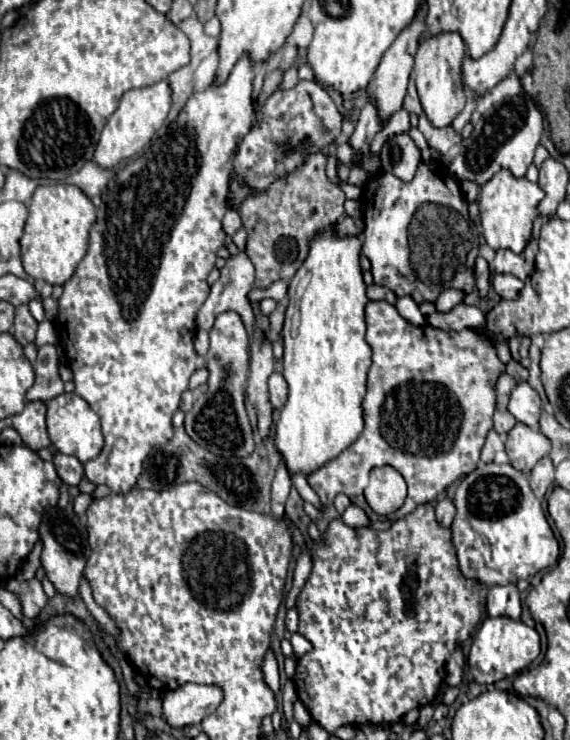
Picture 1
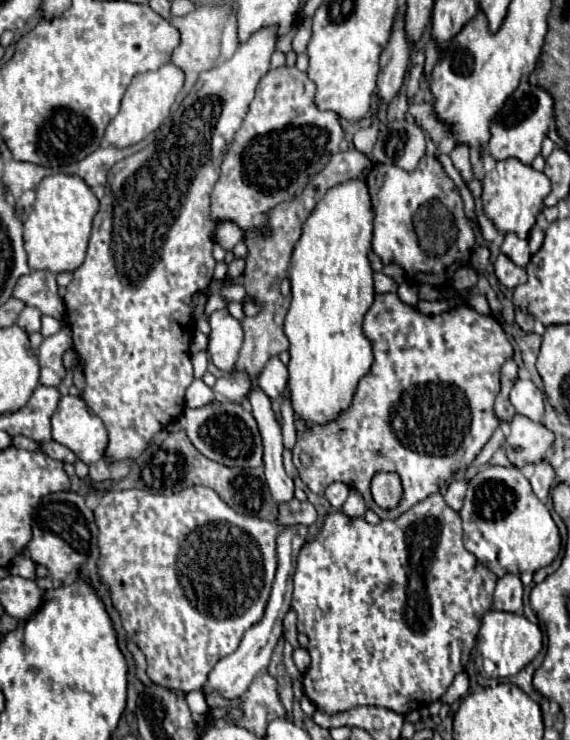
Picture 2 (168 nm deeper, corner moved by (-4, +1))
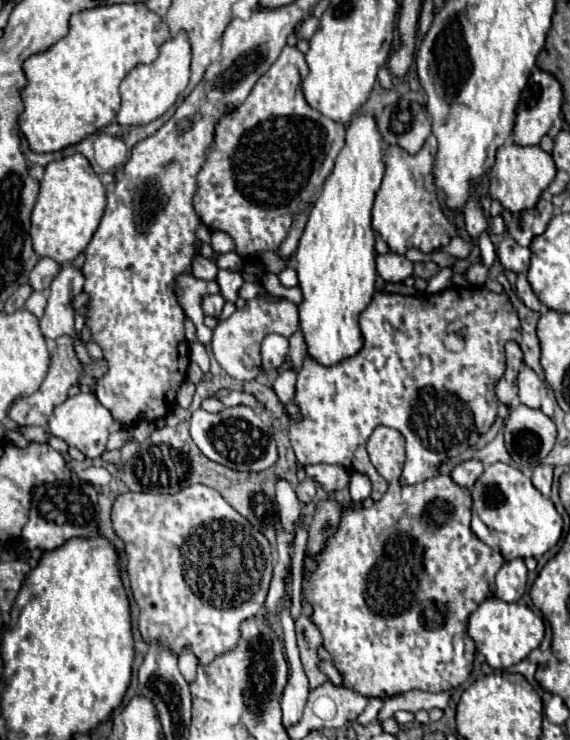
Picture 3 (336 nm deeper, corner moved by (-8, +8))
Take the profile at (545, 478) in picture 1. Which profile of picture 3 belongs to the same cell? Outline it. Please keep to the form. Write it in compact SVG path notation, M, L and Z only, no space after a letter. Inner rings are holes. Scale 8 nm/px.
M537 465L533 469L533 477L531 477L533 485L545 495L549 497L551 493L551 483L553 483L553 467L551 465Z

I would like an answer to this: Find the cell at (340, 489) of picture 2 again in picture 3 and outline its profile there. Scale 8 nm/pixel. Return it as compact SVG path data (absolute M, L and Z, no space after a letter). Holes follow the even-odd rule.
M309 465L305 471L307 471L307 475L315 477L319 481L319 485L329 493L335 493L335 491L347 487L349 477L351 477L351 473L343 465Z

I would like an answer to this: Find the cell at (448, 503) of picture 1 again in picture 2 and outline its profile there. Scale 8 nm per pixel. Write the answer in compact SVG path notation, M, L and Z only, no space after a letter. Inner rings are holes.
M457 480L457 482L451 482L445 490L445 502L449 508L453 508L455 512L461 510L463 506L463 496L465 496L465 488L467 488L467 482L465 480Z

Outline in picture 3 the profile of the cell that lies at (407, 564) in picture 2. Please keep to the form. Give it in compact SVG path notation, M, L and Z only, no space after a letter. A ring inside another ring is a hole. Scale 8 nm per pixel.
M377 427L367 441L367 451L375 469L389 481L389 489L383 495L383 499L375 501L369 509L347 509L335 537L327 543L325 551L321 551L321 555L317 557L317 571L313 571L303 585L305 599L313 605L311 619L323 635L323 647L333 655L335 667L343 673L343 685L365 697L387 699L411 689L421 689L429 693L455 689L467 681L475 657L475 643L467 633L467 619L487 597L495 595L495 573L503 567L505 559L501 557L501 553L493 551L471 531L471 493L465 487L457 485L449 475L437 475L413 487L399 485L399 469L403 467L403 451L405 451L405 439L401 437L401 433L389 427Z

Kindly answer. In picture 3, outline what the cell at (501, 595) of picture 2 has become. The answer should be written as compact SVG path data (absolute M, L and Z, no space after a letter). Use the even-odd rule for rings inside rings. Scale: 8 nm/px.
M513 559L507 561L499 571L497 571L497 599L507 601L507 603L515 603L523 597L525 593L525 585L527 585L527 567L523 563L523 559Z

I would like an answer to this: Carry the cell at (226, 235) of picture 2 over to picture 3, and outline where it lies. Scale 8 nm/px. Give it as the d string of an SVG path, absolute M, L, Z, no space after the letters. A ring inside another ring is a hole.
M213 231L213 233L211 233L211 247L213 247L213 251L217 251L217 253L227 253L227 251L231 251L235 245L233 245L233 239L231 239L227 233Z

